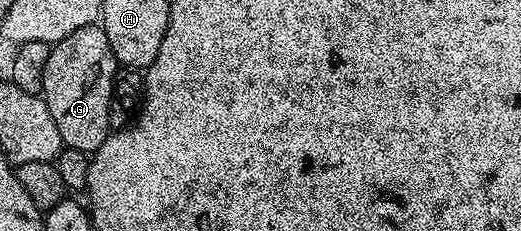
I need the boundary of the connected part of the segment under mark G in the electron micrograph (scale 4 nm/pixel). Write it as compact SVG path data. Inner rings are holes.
M99 24L82 27L52 46L50 59L46 59L42 96L67 148L91 155L102 147L110 132L110 99L117 76L116 56Z

